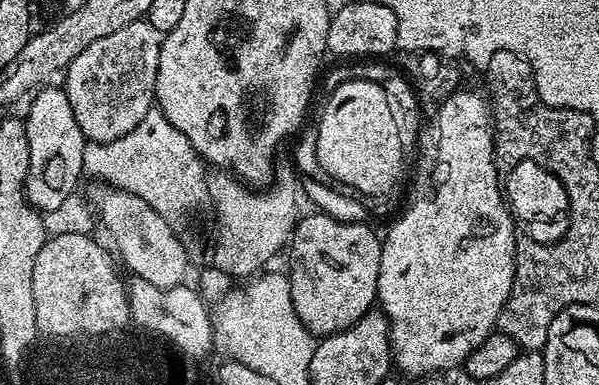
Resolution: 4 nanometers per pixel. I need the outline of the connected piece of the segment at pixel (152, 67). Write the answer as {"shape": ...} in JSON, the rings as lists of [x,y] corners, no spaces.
{"shape":[[[147,19],[135,20],[130,22],[130,26],[122,26],[122,30],[114,30],[114,34],[106,34],[106,38],[98,38],[98,42],[90,42],[90,46],[86,46],[86,50],[82,50],[82,54],[68,64],[62,76],[62,87],[85,141],[109,144],[114,142],[114,138],[122,138],[122,134],[130,134],[130,130],[146,118],[156,99],[161,43],[161,33],[156,32]]]}

